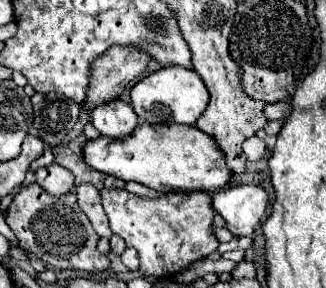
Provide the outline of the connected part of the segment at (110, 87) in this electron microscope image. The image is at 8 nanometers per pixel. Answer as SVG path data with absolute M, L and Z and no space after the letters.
M110 47L98 55L90 65L90 85L82 107L90 113L94 107L118 99L128 83L144 73L148 61L148 55L134 47Z

